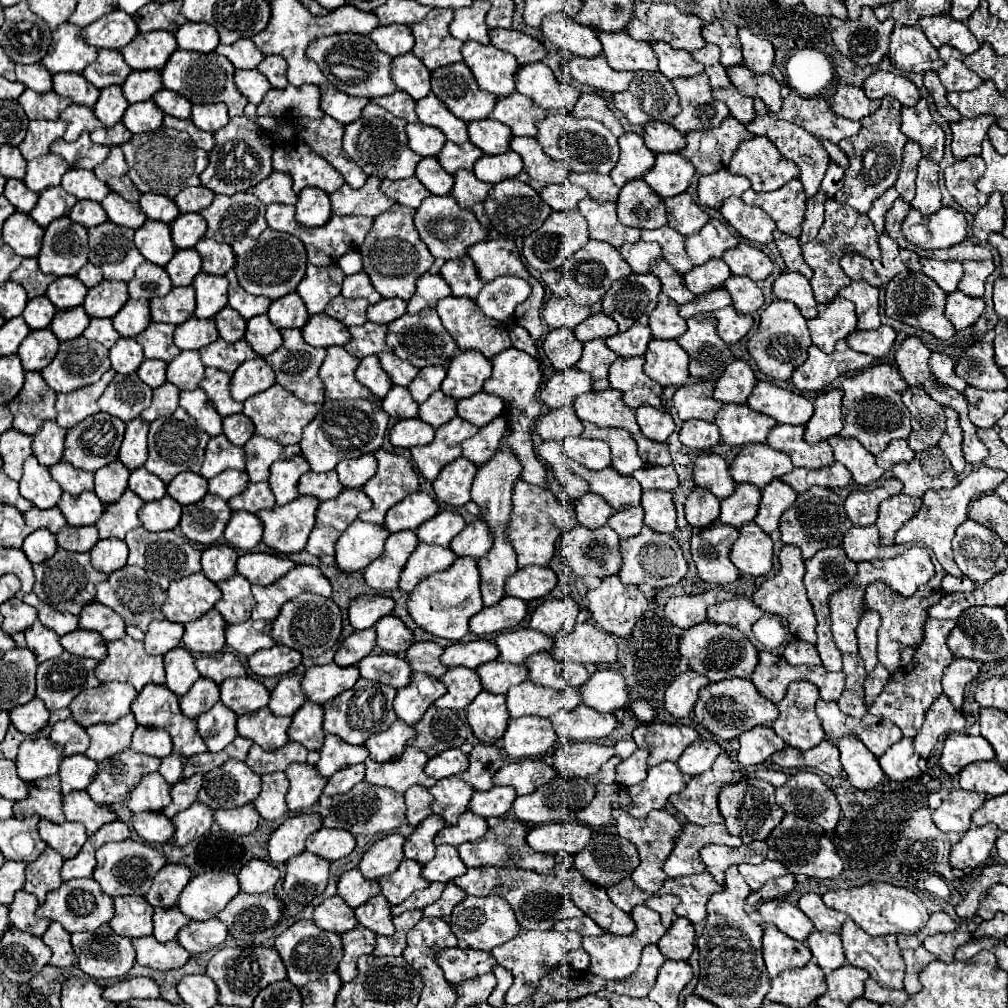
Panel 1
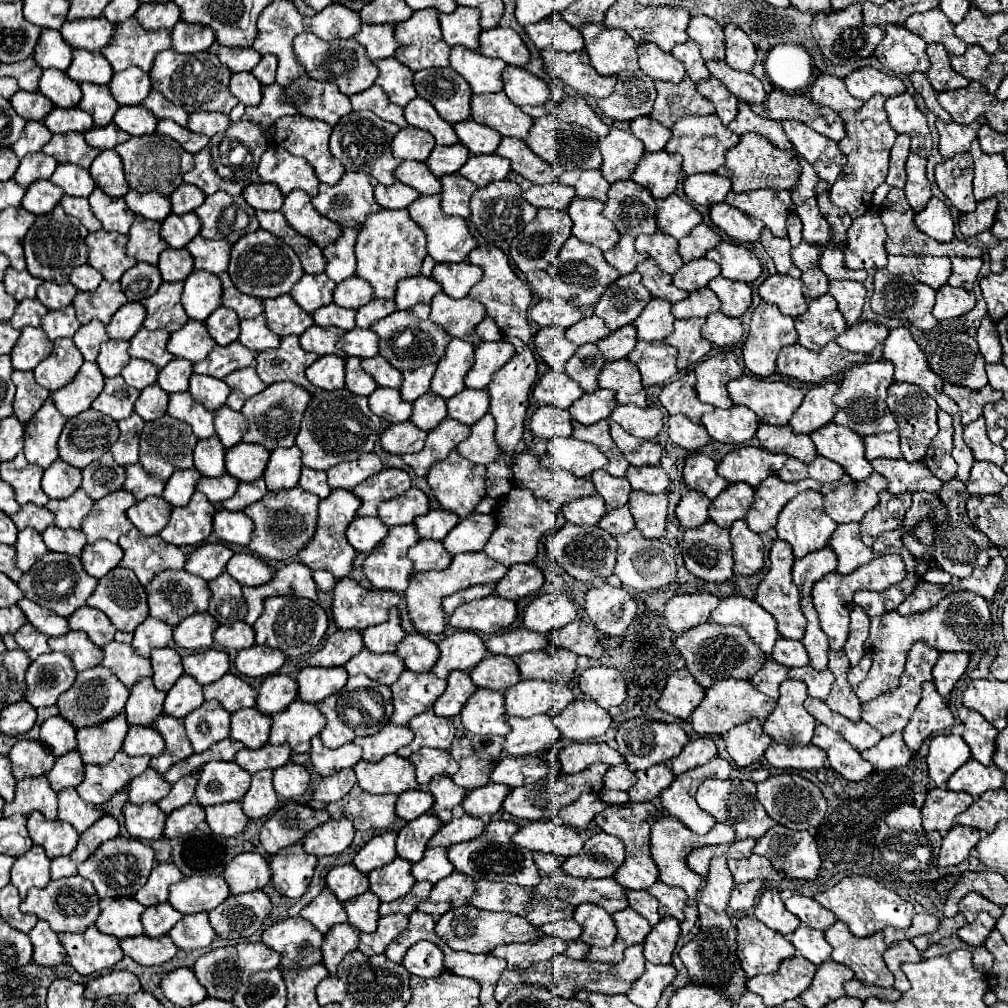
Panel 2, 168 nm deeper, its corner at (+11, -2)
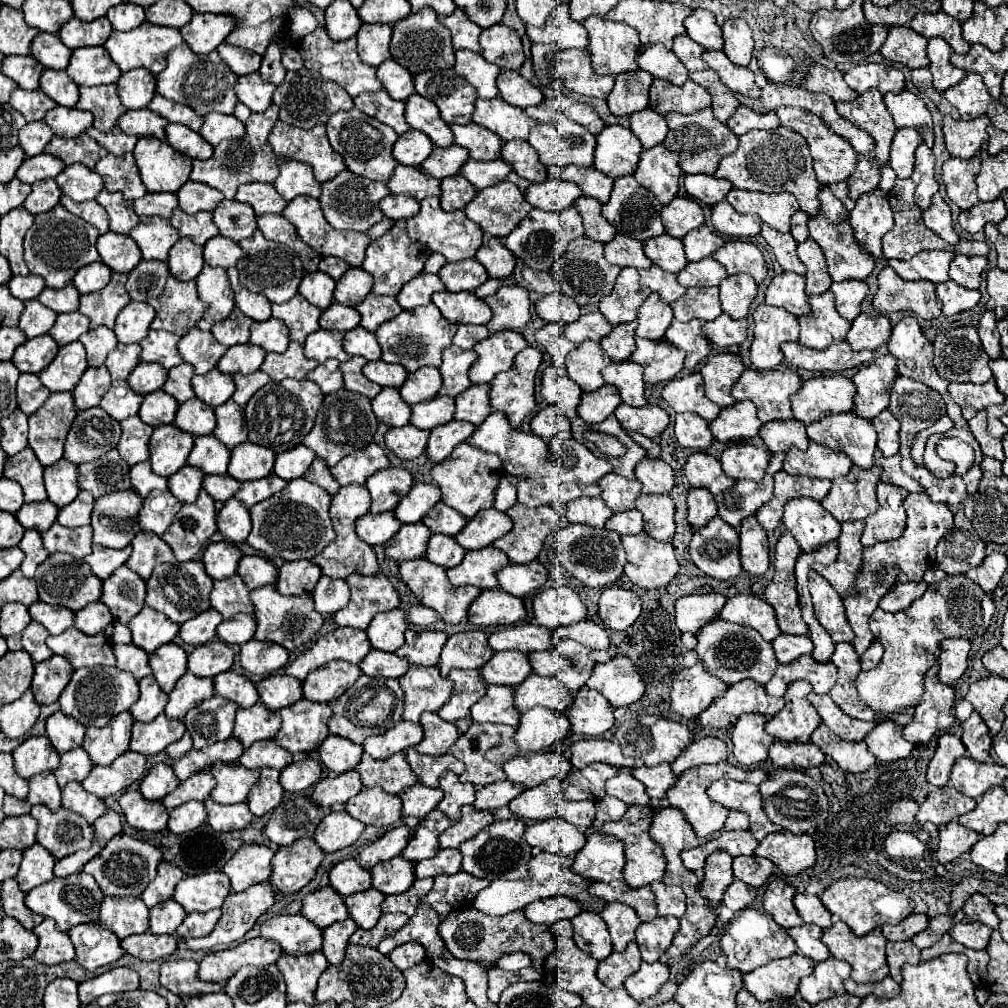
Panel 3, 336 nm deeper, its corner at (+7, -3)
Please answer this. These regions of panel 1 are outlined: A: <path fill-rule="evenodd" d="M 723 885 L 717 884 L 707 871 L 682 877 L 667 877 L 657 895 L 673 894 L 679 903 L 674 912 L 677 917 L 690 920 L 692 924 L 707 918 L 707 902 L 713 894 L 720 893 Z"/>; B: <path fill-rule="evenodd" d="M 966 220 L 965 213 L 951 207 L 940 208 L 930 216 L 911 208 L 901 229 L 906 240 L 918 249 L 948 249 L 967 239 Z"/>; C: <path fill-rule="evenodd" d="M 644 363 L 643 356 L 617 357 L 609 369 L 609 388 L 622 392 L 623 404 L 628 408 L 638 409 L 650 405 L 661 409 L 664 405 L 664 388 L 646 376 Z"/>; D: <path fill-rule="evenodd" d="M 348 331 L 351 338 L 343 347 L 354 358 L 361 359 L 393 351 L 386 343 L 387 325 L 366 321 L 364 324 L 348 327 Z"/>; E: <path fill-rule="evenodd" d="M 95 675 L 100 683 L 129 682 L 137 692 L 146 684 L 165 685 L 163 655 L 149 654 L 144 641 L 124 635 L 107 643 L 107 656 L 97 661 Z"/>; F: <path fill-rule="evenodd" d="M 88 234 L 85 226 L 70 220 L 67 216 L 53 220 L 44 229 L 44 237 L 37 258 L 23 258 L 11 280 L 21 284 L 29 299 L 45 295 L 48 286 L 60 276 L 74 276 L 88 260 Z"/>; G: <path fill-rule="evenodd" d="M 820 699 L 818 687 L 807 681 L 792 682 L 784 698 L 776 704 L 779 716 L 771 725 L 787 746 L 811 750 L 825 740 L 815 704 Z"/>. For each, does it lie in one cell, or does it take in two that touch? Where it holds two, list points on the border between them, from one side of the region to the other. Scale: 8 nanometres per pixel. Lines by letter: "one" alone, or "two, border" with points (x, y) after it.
A: one
B: one
C: one
D: one
E: one
F: two, border (37, 258), (39, 268), (56, 277)
G: one

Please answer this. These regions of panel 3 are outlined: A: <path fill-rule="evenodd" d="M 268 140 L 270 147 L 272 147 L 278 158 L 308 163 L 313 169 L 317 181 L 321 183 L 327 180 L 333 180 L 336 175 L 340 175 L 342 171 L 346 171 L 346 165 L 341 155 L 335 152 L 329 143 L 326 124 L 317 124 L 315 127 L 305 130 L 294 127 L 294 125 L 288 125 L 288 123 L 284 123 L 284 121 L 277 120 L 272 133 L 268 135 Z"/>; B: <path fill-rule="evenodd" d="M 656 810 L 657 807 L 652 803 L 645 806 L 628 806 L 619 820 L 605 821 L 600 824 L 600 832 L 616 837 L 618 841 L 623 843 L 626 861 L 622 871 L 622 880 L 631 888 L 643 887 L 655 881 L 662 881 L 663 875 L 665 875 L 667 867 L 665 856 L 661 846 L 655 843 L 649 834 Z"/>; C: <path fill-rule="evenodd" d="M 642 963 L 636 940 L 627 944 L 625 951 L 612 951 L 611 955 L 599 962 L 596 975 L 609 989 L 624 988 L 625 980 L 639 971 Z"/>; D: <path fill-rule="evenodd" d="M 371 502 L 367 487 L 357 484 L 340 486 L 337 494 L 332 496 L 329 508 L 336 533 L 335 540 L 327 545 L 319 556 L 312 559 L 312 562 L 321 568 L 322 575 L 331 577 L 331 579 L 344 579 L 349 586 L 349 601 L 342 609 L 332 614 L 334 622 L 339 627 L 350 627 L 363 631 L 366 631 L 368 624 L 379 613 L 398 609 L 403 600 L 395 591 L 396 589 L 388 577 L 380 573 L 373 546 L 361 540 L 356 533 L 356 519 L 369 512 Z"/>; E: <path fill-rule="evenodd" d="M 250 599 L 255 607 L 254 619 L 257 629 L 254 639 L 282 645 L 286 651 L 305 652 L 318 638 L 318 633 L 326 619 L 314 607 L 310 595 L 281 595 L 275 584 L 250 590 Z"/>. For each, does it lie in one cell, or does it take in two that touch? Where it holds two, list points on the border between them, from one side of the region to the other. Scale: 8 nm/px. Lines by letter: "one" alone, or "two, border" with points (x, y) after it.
A: one
B: one
C: one
D: two, border (379, 573), (371, 575), (351, 573), (343, 578)
E: one

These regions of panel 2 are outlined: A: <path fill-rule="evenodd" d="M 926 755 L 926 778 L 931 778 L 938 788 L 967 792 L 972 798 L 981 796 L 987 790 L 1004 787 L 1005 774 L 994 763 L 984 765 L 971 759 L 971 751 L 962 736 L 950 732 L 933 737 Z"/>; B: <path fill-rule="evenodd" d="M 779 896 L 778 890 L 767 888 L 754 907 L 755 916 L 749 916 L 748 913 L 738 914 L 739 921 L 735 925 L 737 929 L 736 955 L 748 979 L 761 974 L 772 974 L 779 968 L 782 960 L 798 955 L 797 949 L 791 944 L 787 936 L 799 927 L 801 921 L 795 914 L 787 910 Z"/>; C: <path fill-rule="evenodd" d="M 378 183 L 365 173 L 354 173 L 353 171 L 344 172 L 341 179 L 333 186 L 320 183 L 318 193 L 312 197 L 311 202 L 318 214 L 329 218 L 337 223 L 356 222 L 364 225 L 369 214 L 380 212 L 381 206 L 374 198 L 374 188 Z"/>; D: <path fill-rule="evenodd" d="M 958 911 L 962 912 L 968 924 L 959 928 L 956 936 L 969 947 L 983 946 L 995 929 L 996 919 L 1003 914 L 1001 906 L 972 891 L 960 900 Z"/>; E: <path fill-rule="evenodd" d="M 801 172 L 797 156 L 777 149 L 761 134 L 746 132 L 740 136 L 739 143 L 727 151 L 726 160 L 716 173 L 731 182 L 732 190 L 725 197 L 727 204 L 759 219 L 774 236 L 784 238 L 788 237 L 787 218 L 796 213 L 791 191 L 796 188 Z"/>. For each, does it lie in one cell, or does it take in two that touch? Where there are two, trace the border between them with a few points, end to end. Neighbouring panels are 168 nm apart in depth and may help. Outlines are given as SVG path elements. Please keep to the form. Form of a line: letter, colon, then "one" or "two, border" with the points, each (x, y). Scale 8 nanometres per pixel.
A: two, border (970, 759), (965, 761), (947, 779), (946, 788)
B: two, border (755, 917), (768, 927), (786, 936)
C: one
D: two, border (995, 919), (987, 912), (981, 911), (973, 921), (968, 923)
E: two, border (732, 189), (742, 192), (760, 187), (772, 187), (774, 189), (787, 189), (790, 191)

